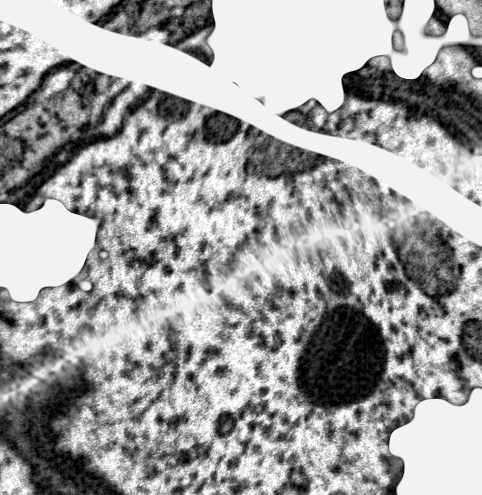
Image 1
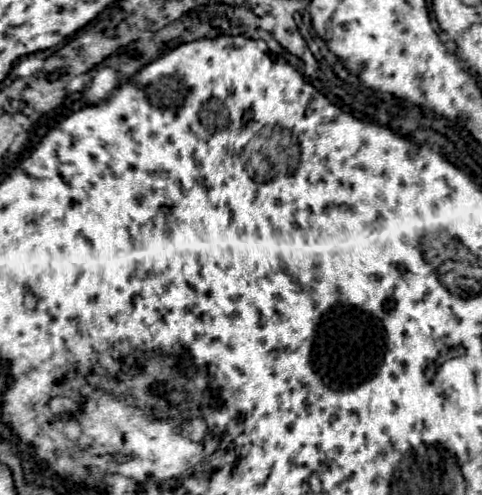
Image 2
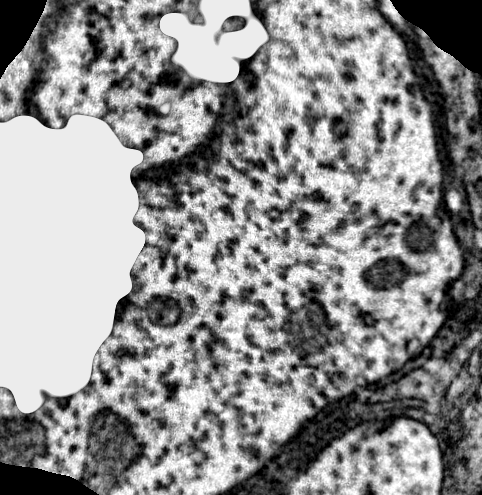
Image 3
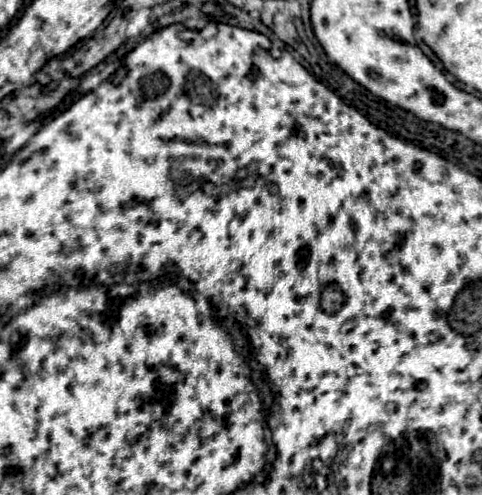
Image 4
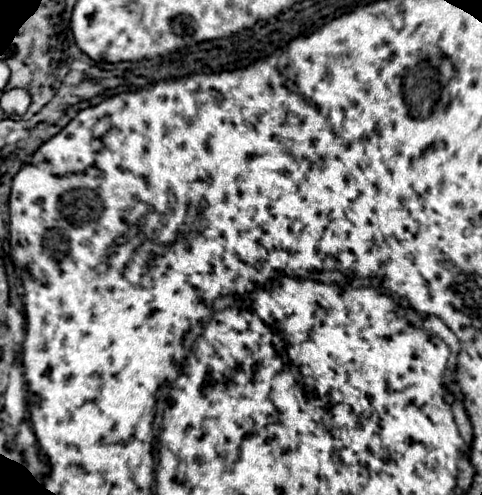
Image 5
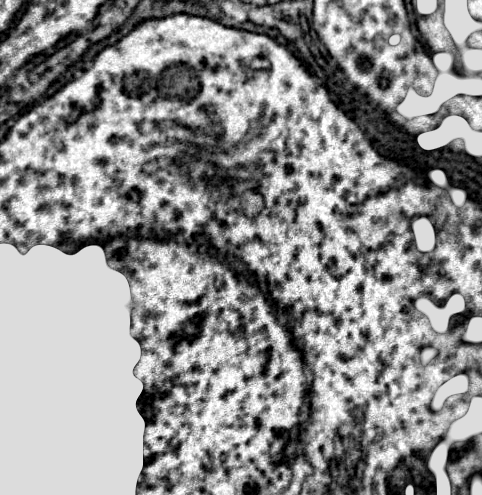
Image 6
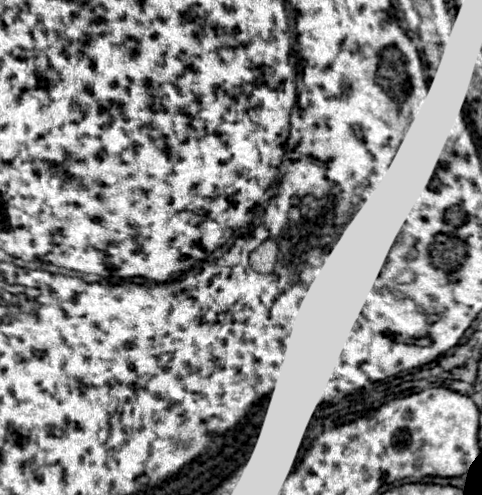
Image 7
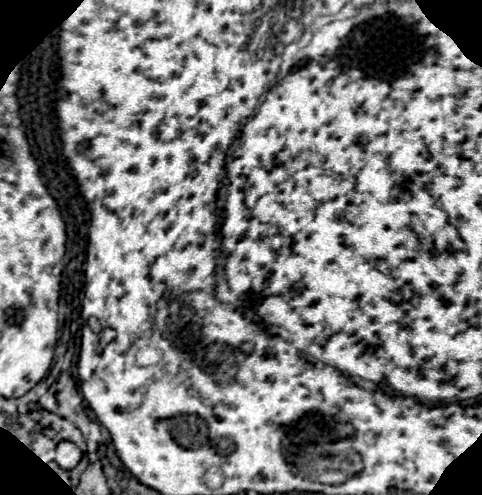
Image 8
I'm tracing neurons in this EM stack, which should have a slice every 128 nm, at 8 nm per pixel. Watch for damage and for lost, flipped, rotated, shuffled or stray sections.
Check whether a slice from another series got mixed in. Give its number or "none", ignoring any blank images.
none

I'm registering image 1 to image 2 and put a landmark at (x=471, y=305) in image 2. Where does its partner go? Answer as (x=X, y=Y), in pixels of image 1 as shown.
(x=455, y=320)

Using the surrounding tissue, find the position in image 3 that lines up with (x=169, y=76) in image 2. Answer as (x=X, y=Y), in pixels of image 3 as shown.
(x=431, y=252)

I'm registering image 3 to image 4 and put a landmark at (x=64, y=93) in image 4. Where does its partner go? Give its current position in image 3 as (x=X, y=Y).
(x=459, y=148)

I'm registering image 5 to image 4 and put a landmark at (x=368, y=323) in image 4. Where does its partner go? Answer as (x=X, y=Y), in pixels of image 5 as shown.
(x=367, y=184)

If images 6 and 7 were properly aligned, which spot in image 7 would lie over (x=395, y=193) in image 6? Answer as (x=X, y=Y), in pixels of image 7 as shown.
(x=228, y=404)

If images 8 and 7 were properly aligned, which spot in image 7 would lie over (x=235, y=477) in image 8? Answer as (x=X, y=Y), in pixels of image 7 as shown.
(x=481, y=187)

